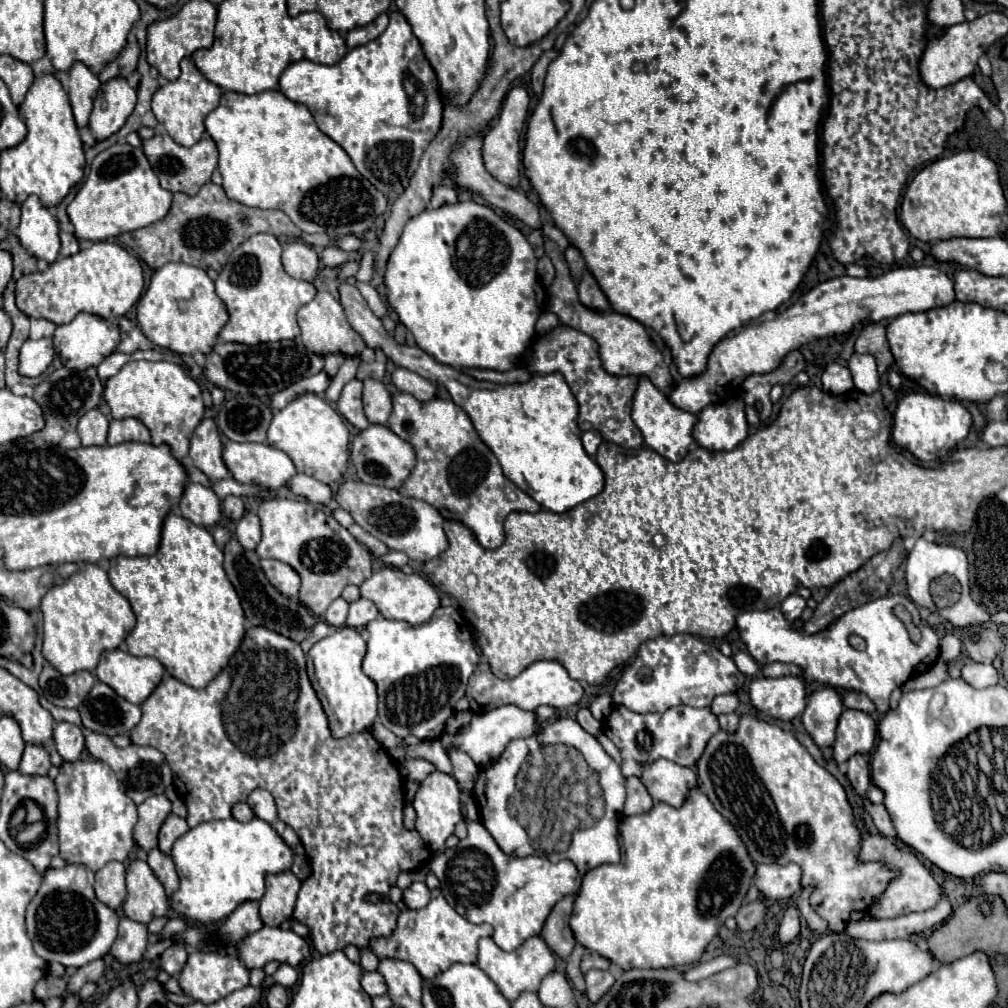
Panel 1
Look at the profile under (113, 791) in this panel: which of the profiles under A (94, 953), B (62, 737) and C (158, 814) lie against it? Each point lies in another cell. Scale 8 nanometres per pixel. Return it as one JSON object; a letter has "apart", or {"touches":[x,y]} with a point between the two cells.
{"A":{"touches":[84,865]},"B":{"touches":[73,761]},"C":{"touches":[134,826]}}

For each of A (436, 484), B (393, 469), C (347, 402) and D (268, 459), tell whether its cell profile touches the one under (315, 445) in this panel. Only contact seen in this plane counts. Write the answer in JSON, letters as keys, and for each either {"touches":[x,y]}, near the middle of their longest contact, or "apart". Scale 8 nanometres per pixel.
{"A":"apart","B":{"touches":[349,453]},"C":{"touches":[338,412]},"D":{"touches":[285,454]}}

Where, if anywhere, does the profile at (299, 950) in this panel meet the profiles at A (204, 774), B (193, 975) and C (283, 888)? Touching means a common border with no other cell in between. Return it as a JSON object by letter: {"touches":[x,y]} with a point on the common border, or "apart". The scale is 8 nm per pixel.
{"A":{"touches":[310,943]},"B":{"touches":[242,962]},"C":{"touches":[272,926]}}

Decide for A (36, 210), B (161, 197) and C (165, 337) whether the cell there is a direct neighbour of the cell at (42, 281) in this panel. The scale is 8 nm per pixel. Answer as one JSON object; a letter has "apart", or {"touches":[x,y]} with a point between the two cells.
{"A":{"touches":[51,263]},"B":{"touches":[103,240]},"C":{"touches":[140,297]}}

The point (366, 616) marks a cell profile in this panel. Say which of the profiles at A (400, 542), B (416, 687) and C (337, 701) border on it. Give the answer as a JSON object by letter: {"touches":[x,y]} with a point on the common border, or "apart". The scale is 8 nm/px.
{"A":"apart","B":{"touches":[370,622]},"C":{"touches":[353,627]}}

